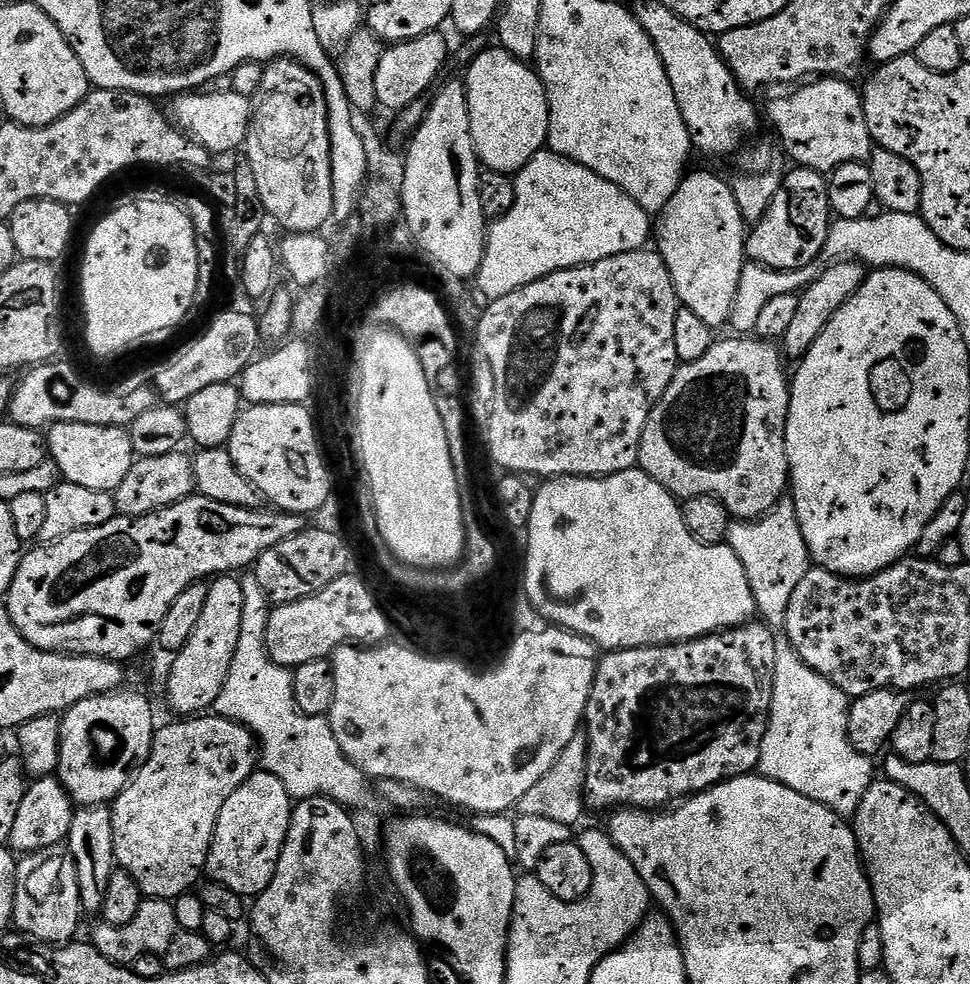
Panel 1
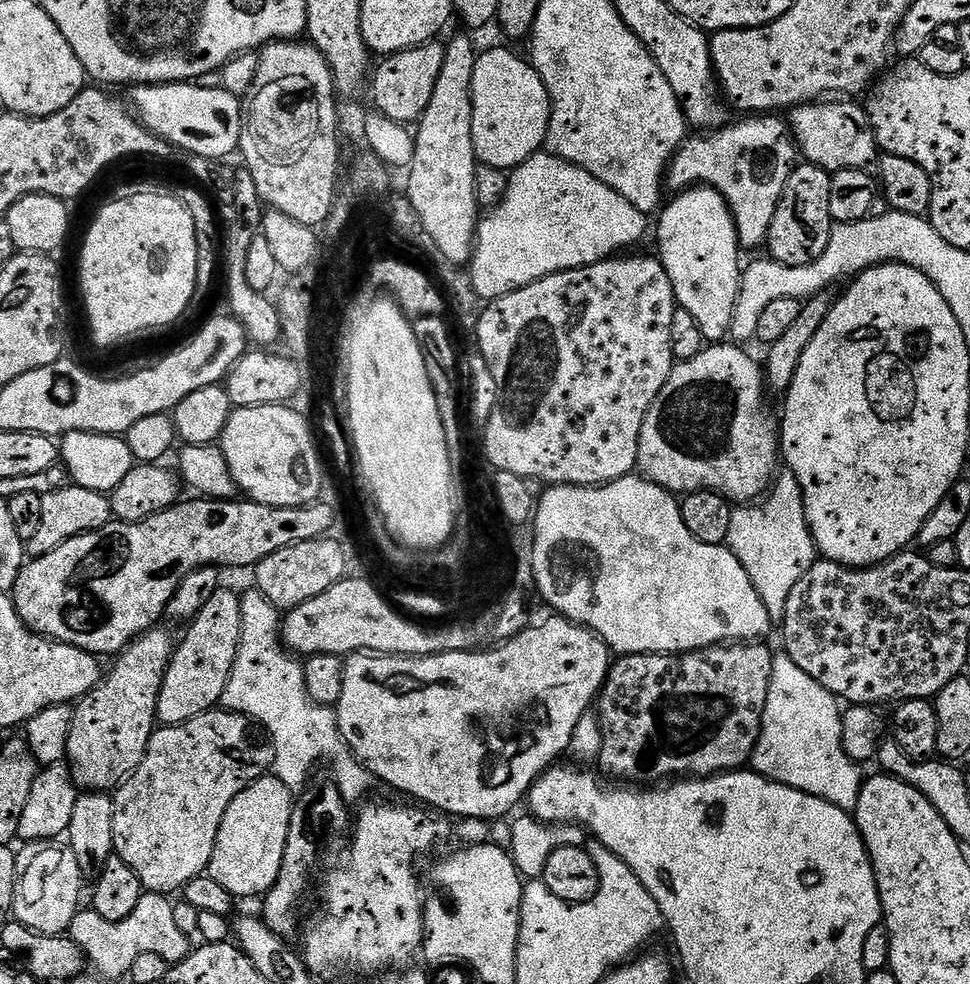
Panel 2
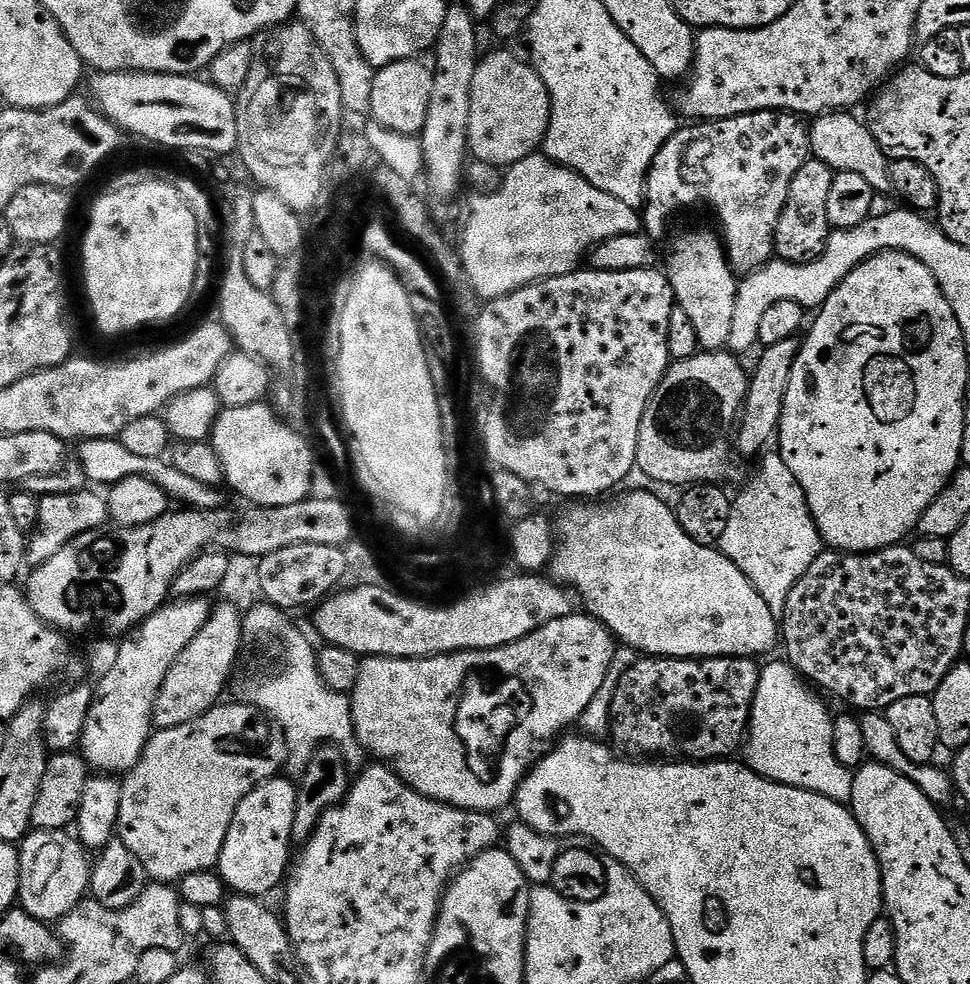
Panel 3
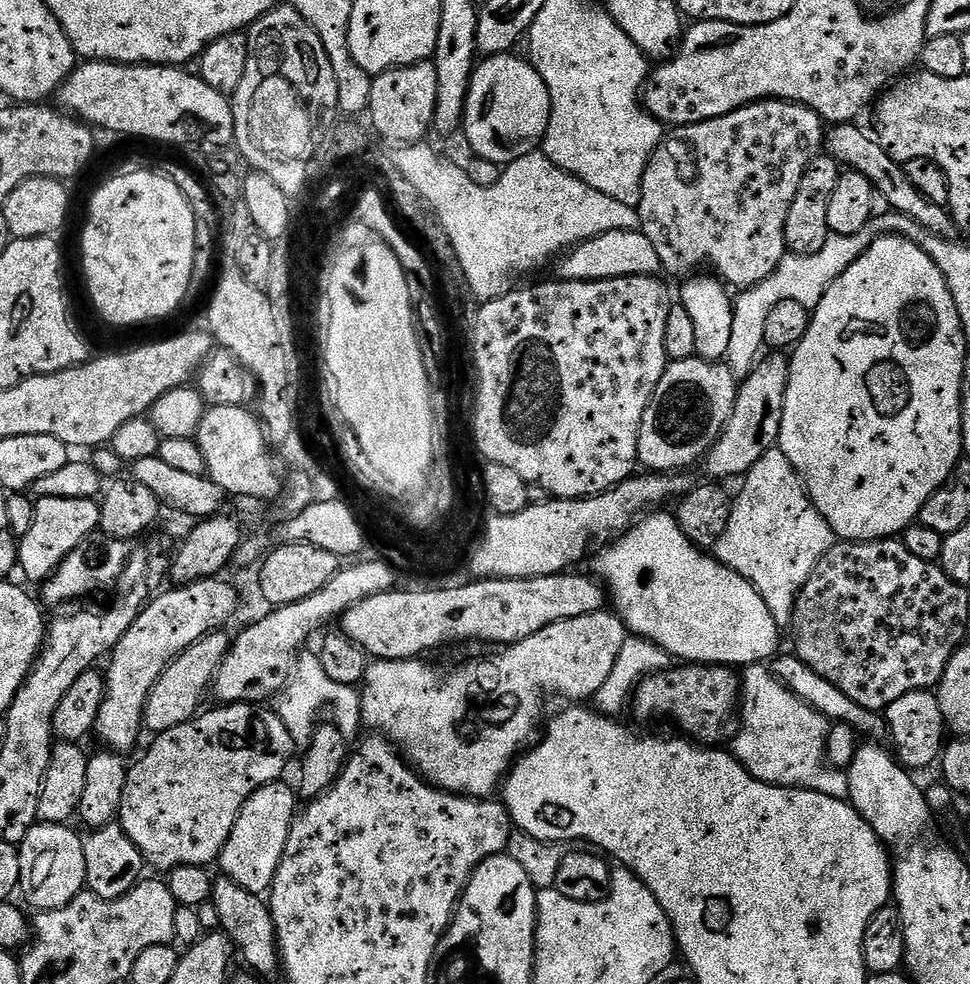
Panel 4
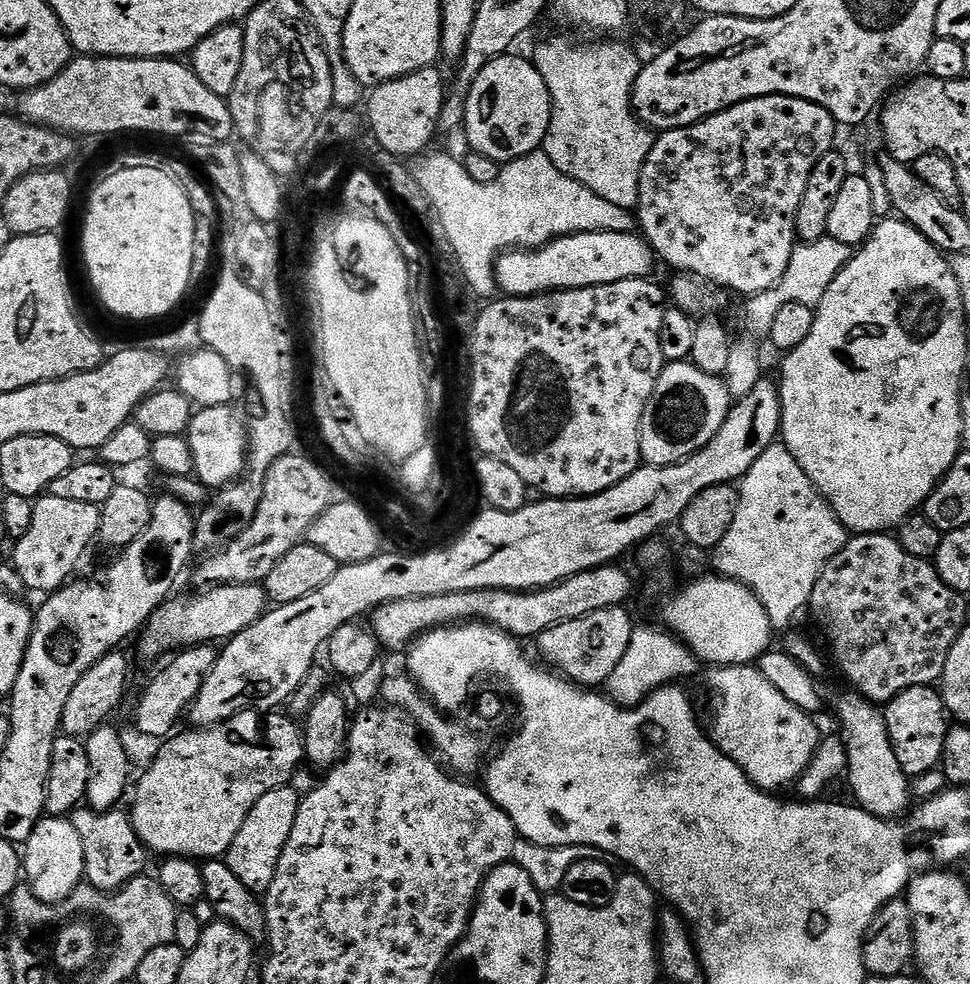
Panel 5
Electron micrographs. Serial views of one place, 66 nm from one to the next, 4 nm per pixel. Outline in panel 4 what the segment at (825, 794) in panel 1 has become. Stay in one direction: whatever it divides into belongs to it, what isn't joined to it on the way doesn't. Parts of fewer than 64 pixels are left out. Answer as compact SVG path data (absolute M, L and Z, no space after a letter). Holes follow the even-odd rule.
M767 663L750 664L743 669L742 672L742 711L738 716L738 731L730 741L730 751L736 757L741 766L749 772L754 778L758 778L767 784L776 784L779 788L808 788L812 792L818 794L826 794L830 798L838 798L839 800L848 800L848 791L850 790L850 782L848 781L847 771L834 768L826 763L828 755L828 730L830 722L822 714L818 714L818 710L814 710L806 702L802 702L786 685L780 681L775 674L772 673L771 667Z

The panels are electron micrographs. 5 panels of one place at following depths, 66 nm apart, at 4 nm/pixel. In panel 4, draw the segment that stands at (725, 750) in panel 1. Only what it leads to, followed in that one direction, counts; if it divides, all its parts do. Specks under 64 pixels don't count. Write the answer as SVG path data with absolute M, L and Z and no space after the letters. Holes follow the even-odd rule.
M685 663L667 671L645 676L630 696L630 712L640 720L669 716L687 739L701 746L720 746L731 741L738 731L738 713L742 708L742 680L728 666Z

